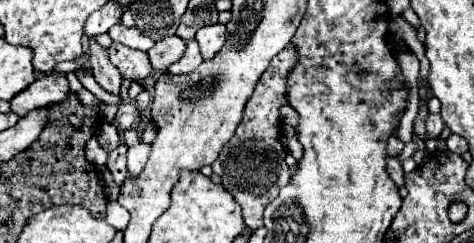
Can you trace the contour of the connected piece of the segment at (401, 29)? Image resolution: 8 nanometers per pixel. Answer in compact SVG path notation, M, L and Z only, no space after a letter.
M390 16L390 20L388 20L388 30L390 30L392 36L404 40L406 46L416 54L416 58L420 61L419 74L423 83L427 86L427 97L425 102L429 102L433 96L432 89L428 83L430 64L425 56L425 46L418 40L416 28L414 28L410 22L406 22L402 16Z

